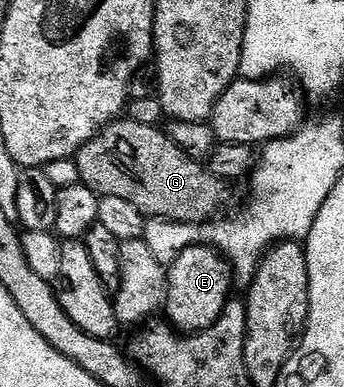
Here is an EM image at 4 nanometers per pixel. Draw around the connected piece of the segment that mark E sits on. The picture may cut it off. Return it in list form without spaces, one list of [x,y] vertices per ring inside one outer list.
[[[194,244],[167,268],[166,319],[180,333],[204,332],[221,318],[227,301],[232,299],[231,284],[233,273],[227,259],[206,244]]]

